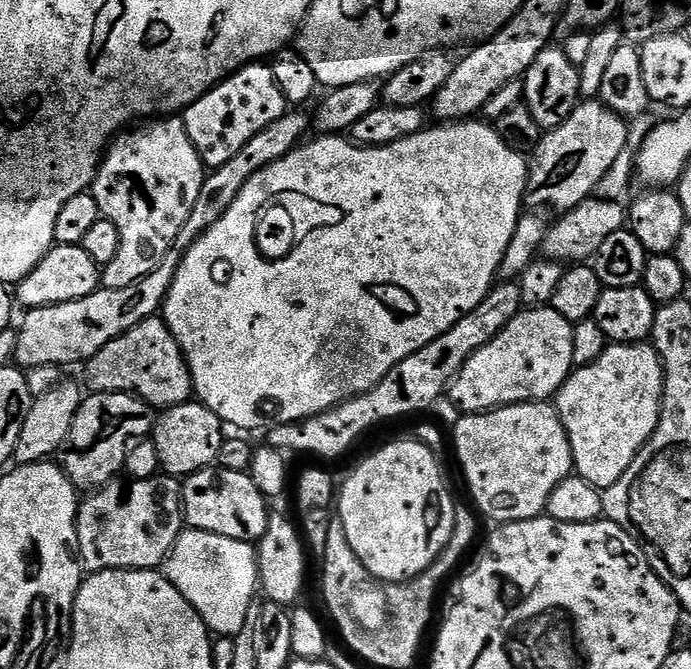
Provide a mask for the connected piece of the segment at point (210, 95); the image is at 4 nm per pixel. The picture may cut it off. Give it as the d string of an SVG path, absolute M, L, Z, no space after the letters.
M253 62L221 80L205 96L199 96L184 109L182 119L205 169L211 170L226 166L226 162L230 162L230 158L234 158L234 154L254 138L254 134L266 130L270 122L278 122L289 108L271 67L264 62Z

